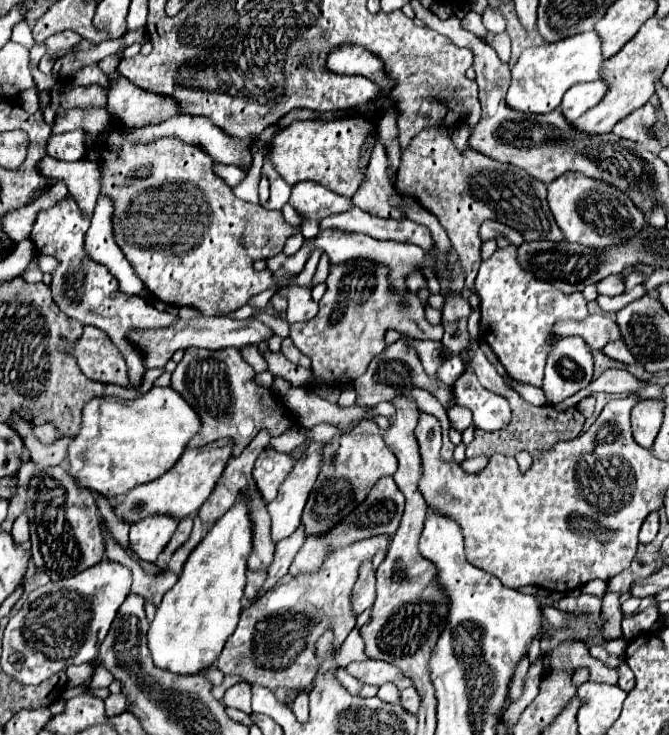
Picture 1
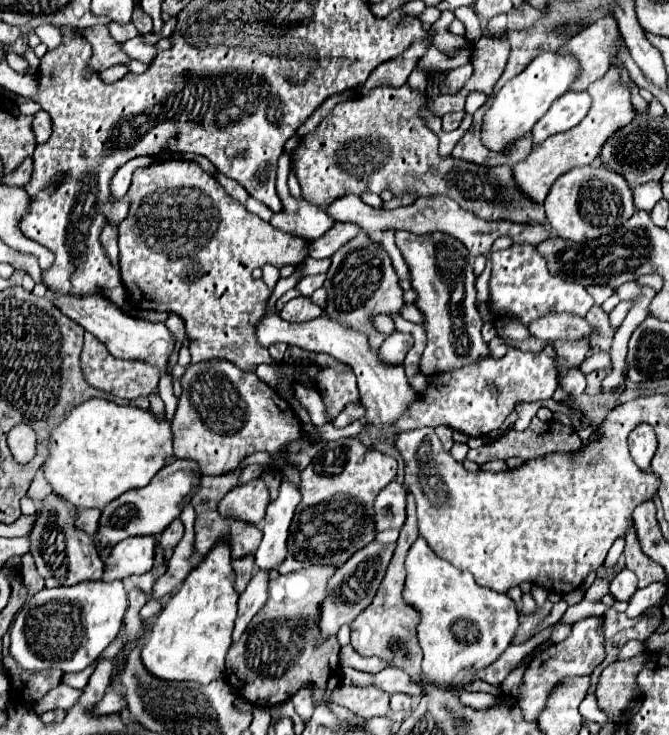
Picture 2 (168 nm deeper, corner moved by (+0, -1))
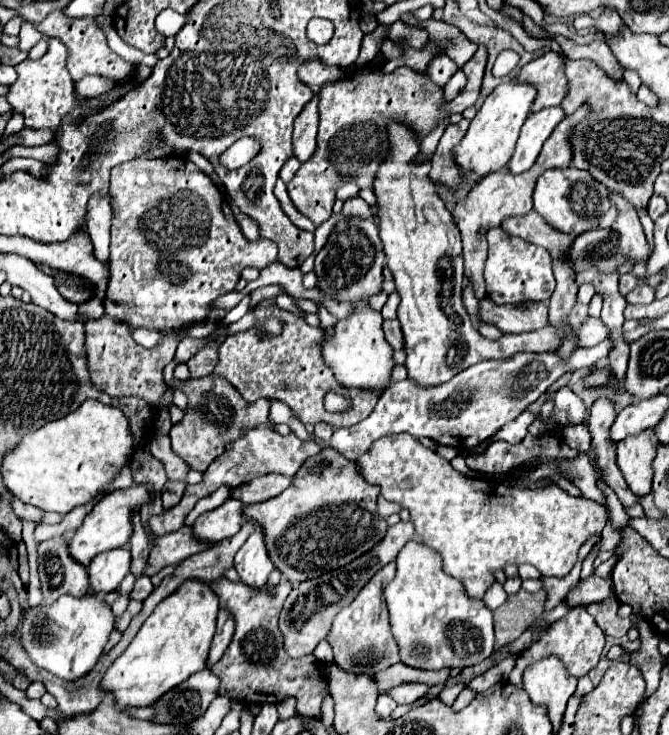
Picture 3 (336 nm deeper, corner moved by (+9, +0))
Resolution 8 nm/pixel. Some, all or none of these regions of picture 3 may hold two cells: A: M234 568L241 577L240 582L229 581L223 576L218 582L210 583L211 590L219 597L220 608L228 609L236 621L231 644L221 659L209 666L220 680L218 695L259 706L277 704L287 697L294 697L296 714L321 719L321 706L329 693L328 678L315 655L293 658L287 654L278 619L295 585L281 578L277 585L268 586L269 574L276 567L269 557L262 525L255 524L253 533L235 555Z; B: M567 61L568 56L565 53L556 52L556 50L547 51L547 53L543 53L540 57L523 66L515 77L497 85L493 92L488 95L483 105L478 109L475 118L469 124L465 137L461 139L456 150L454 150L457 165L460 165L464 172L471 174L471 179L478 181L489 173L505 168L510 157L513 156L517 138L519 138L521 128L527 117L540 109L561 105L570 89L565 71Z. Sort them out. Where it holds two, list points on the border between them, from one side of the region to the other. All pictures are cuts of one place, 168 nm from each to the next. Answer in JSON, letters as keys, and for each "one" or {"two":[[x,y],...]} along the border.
{"A":{"two":[[240,582],[252,586],[267,584]]},"B":{"two":[[514,77],[521,81],[531,82],[537,87],[537,94],[532,102],[532,111]]}}

